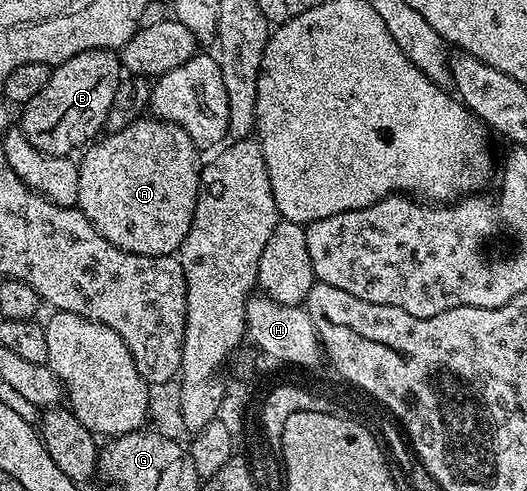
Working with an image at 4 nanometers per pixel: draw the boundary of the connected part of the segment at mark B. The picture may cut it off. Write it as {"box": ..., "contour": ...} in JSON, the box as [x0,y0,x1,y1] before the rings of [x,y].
{"box":[20,48,122,157],"contour":[[[109,48],[88,50],[68,58],[51,71],[44,90],[21,109],[20,131],[36,150],[49,156],[69,157],[74,154],[70,152],[77,153],[106,128],[108,110],[112,110],[112,98],[122,71],[119,53]]]}

